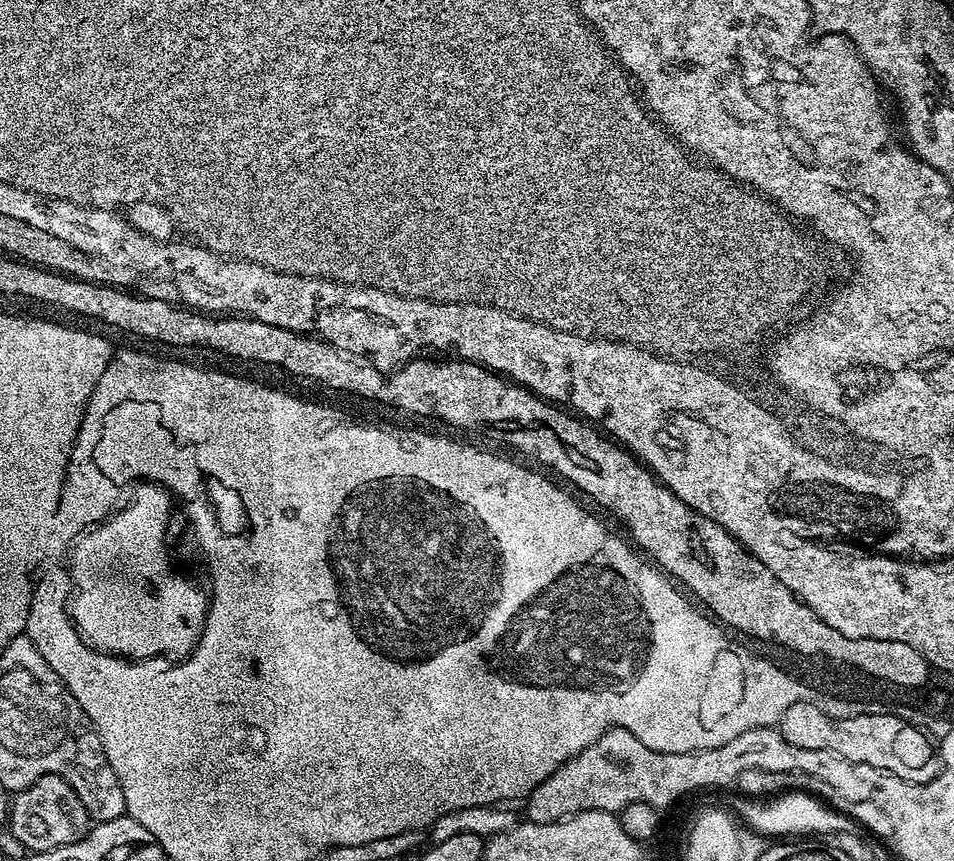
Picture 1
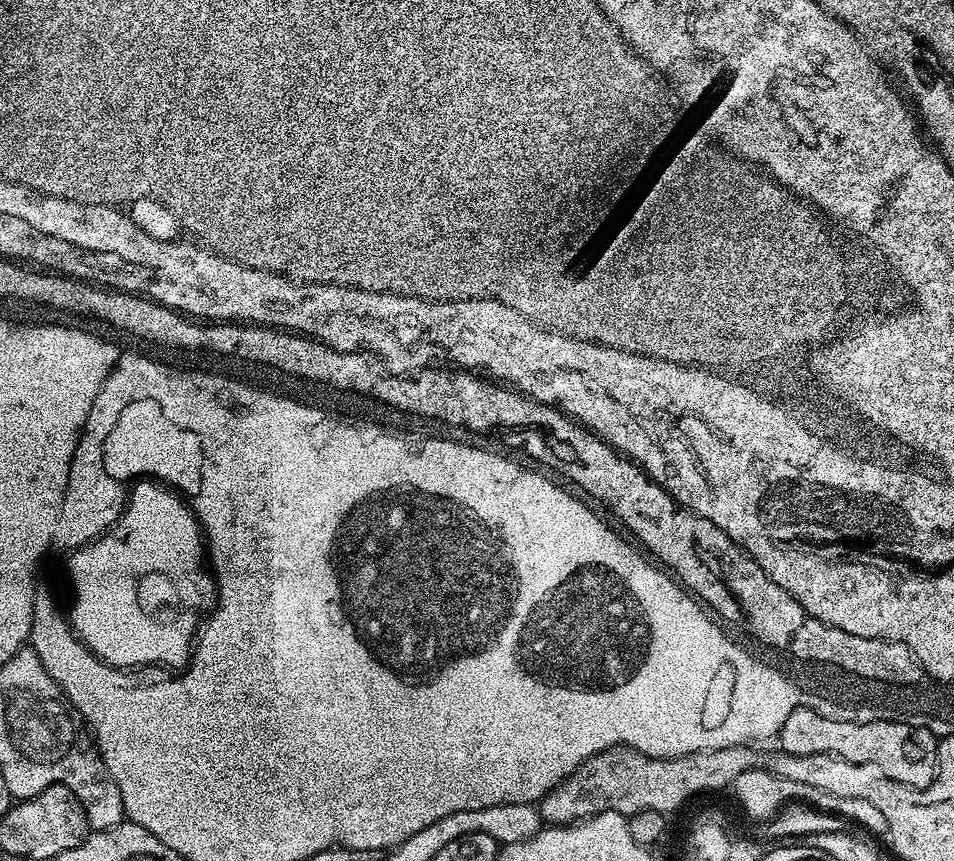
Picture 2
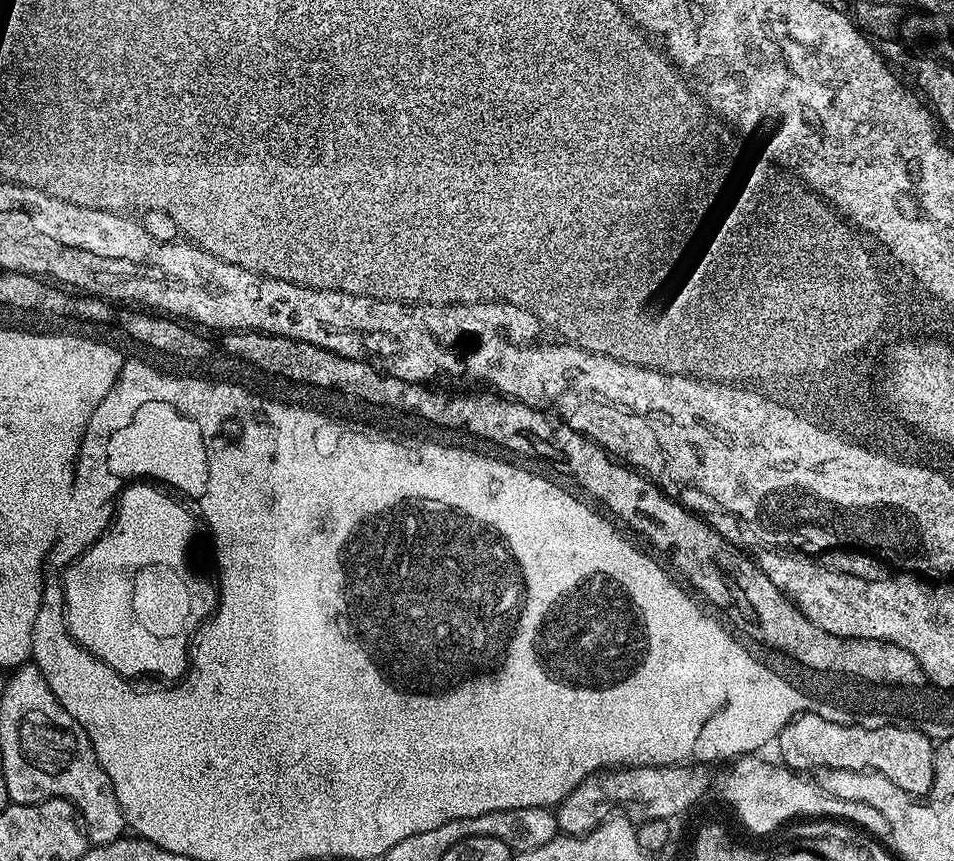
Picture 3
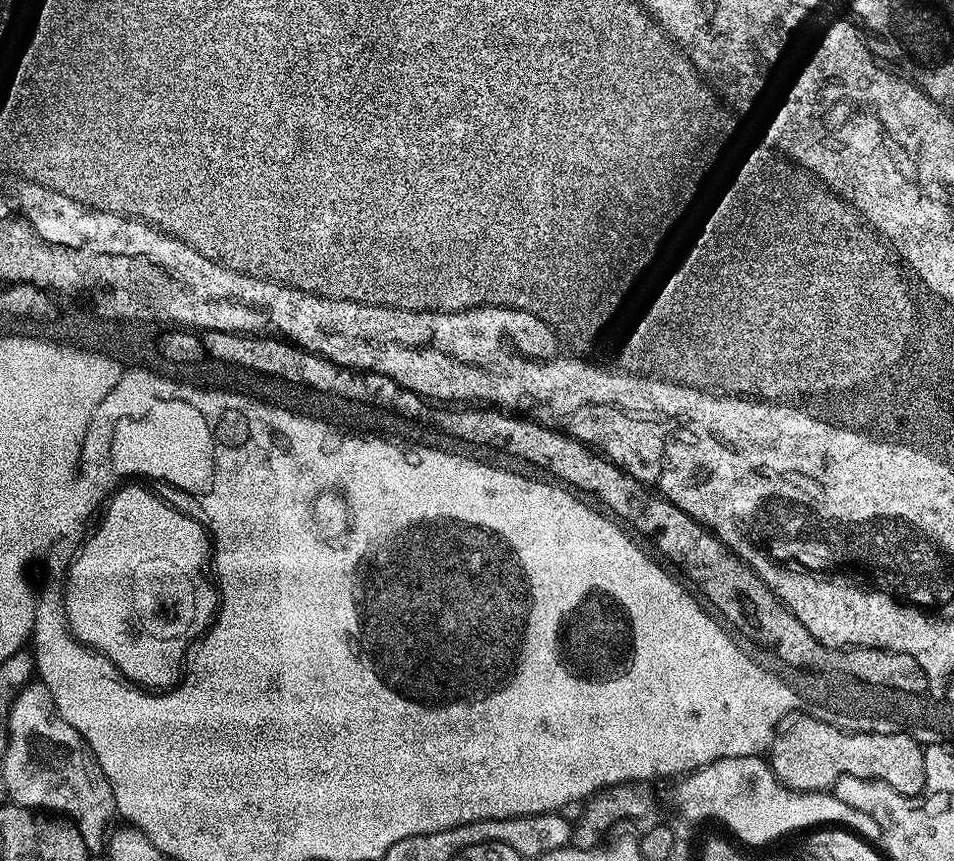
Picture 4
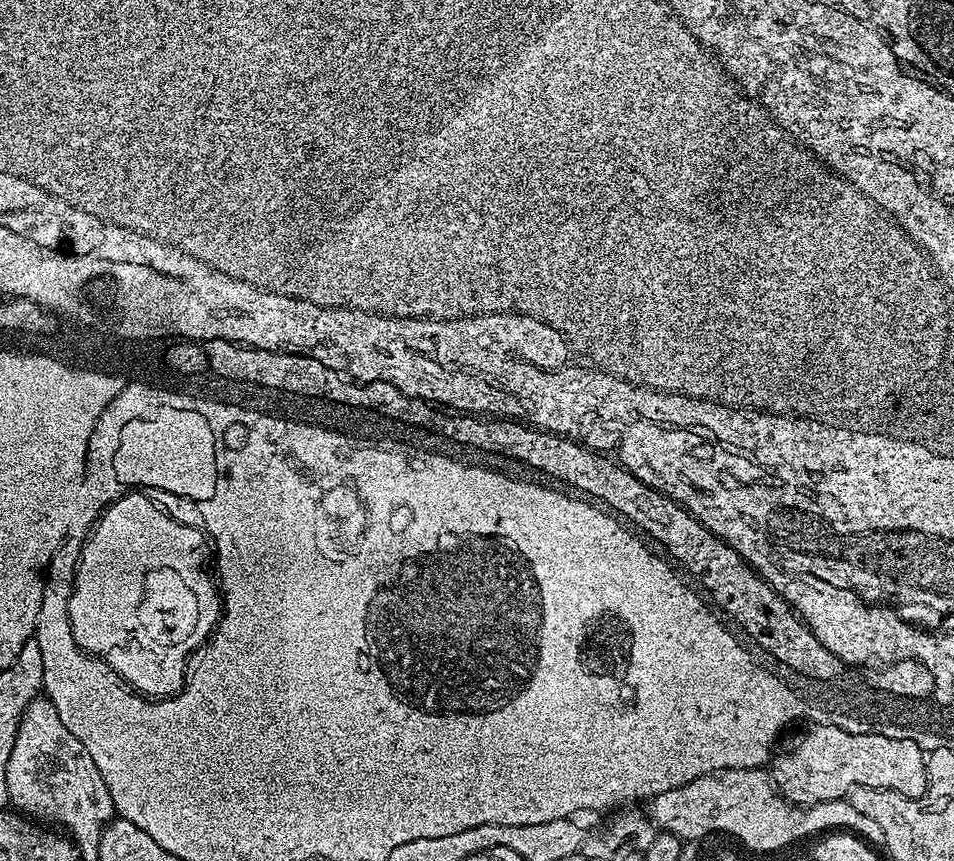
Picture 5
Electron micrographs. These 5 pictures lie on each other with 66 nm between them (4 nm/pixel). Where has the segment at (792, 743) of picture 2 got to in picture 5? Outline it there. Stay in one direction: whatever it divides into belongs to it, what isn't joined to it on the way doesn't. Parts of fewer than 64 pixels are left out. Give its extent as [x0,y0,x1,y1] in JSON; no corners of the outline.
[770,723,928,806]

